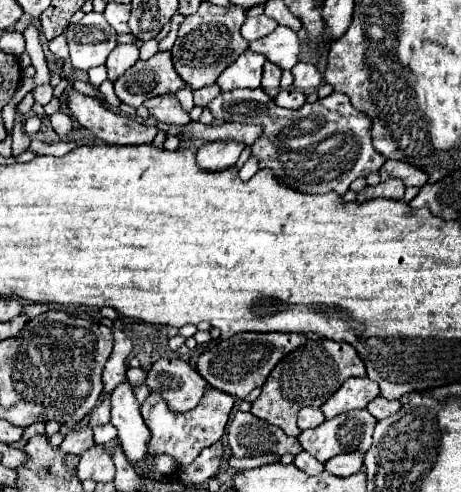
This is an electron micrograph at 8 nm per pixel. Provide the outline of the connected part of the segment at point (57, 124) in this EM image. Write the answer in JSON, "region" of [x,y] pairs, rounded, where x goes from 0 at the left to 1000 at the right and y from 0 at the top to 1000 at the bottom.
{"region":[[[132,226],[108,236],[106,246],[115,264],[130,274],[145,272],[158,262],[156,240]]]}

